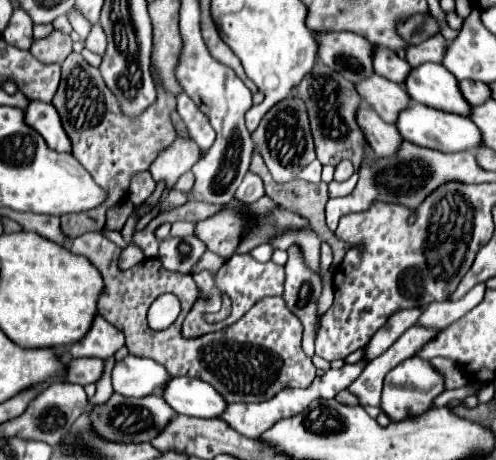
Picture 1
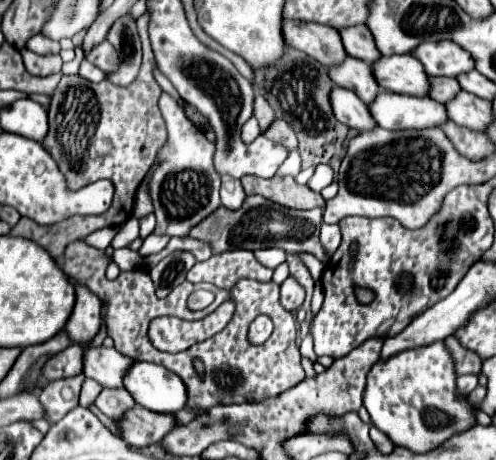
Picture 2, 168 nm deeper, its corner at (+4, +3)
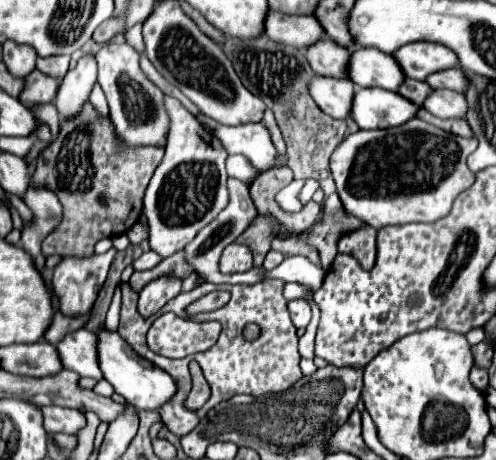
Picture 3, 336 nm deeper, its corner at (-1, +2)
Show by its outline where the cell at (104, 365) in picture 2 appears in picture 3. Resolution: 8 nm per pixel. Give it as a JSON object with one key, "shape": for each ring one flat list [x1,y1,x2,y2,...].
{"shape":[[82,328,68,334,68,338,56,344,56,350,60,354,60,362,64,368,74,370,80,376,102,380,96,360,96,334,92,334,90,330]]}

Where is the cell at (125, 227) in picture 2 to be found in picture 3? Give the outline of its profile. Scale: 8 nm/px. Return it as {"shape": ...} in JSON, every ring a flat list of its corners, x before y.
{"shape":[[108,250,106,254,92,254,86,258,80,256,64,256,56,266,54,266,54,276,52,276,52,290,54,296,58,300,58,308,62,314,66,316,76,316,76,314,84,314,88,310,92,310,96,296,106,280,108,268,112,264,116,250]]}

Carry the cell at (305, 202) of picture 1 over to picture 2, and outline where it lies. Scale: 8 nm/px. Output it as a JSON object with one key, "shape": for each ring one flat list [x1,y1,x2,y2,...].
{"shape":[[241,177,243,189,247,195,263,195,269,201,275,201,289,209,313,209,323,207,325,199,321,193,309,189,307,185,299,185,293,177,279,179,259,179,259,177]]}

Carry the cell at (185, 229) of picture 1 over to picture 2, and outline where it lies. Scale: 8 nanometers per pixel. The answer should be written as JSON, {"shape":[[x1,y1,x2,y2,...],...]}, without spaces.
{"shape":[[151,233,151,235,143,241,143,245,141,245,141,249,139,249,141,257,147,257,147,255,153,255,153,253,163,251,163,249,167,247,169,239,171,239,171,237,163,237,163,235,155,235,155,233]]}

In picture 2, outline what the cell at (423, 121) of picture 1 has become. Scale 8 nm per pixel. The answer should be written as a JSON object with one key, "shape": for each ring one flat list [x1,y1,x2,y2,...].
{"shape":[[381,91,371,105,371,115,375,117,377,125,383,129,399,131,399,129,427,129,427,127,441,127,449,121,447,109,443,103,431,101,431,97,407,97,399,93]]}

